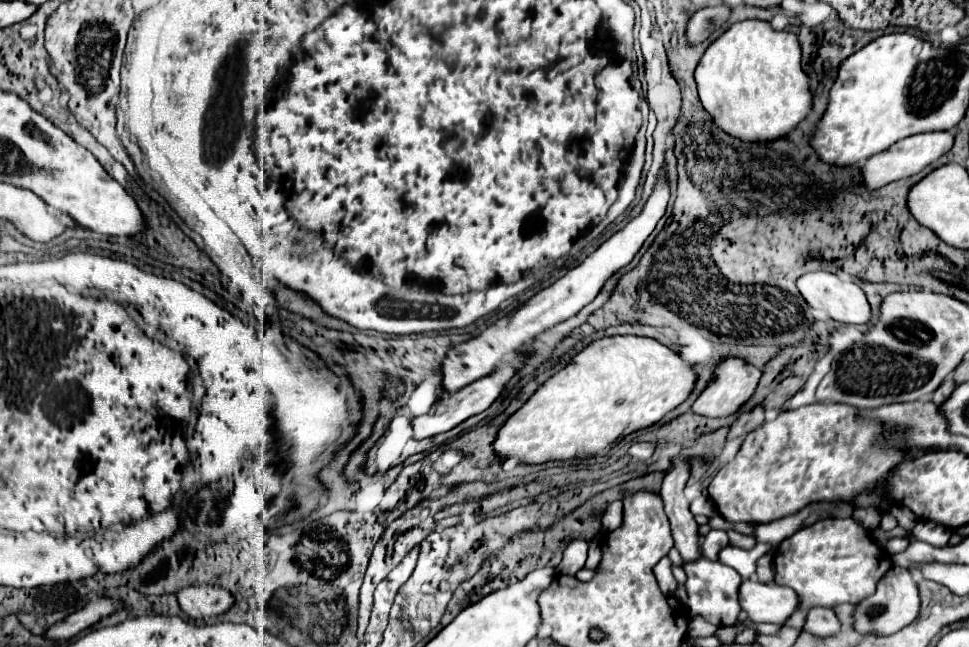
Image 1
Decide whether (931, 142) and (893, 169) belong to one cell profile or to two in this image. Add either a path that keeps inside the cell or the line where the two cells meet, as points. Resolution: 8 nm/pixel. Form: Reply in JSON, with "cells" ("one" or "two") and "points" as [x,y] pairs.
{"cells":"one","points":[[914,159]]}

